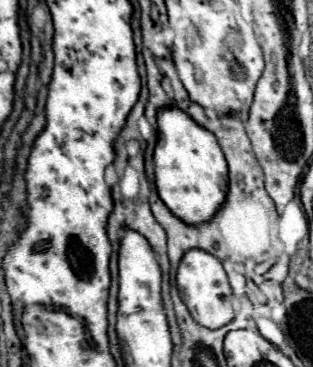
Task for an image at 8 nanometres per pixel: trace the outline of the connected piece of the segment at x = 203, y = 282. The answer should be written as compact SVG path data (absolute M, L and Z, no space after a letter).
M198 248L188 250L182 256L178 272L176 272L176 286L182 296L182 302L188 306L192 318L198 324L202 324L206 328L220 328L234 318L232 302L230 302L232 290L230 290L226 272L222 268L222 262L216 256L212 256L204 250L198 250Z

